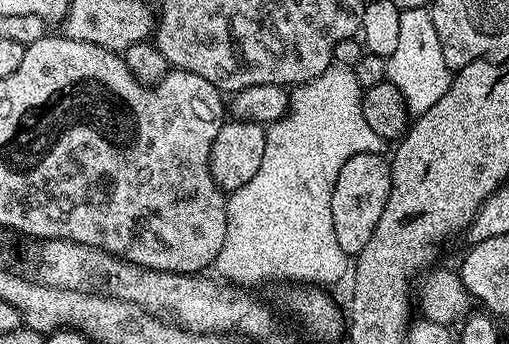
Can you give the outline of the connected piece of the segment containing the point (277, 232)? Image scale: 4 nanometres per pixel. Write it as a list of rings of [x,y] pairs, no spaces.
[[[330,66],[309,83],[291,88],[287,114],[264,132],[266,153],[262,153],[258,173],[242,189],[227,196],[226,238],[214,264],[221,278],[240,285],[272,279],[328,285],[324,283],[334,283],[349,274],[350,257],[339,248],[338,237],[334,237],[334,217],[330,213],[334,181],[338,181],[338,173],[350,157],[358,153],[384,155],[386,151],[386,140],[378,137],[366,125],[366,117],[362,117],[363,100],[360,82],[350,67]]]

